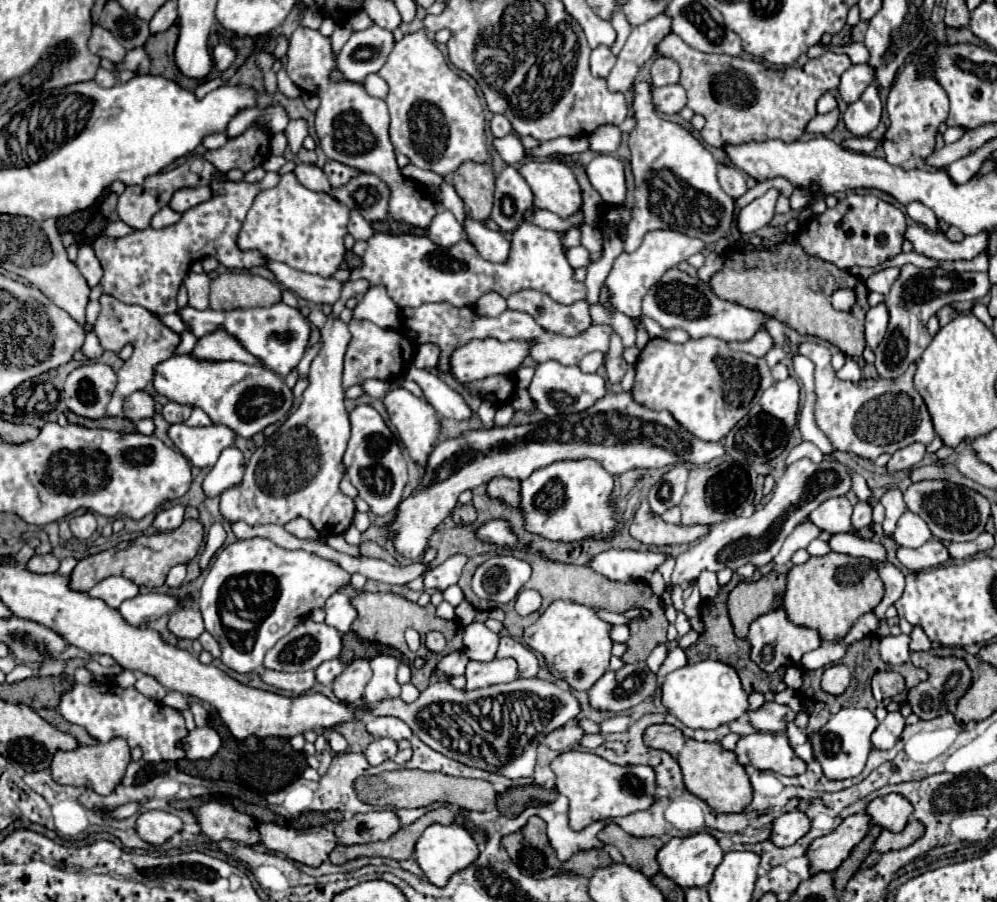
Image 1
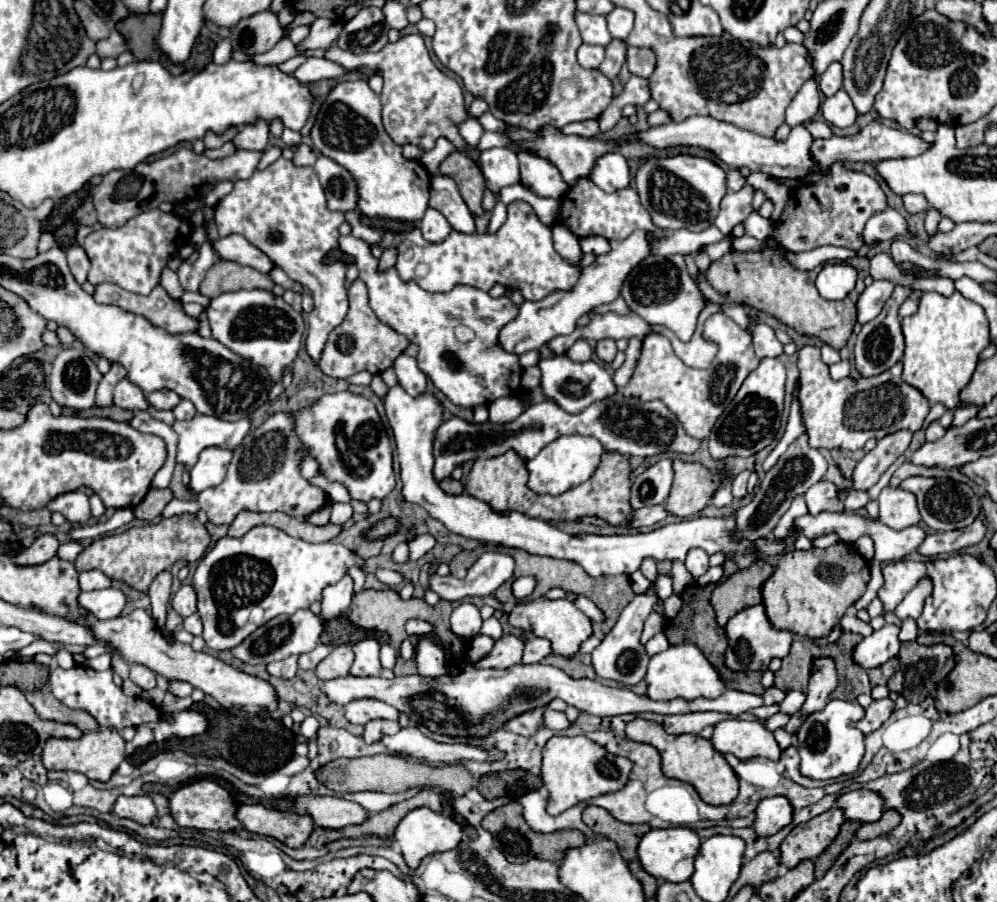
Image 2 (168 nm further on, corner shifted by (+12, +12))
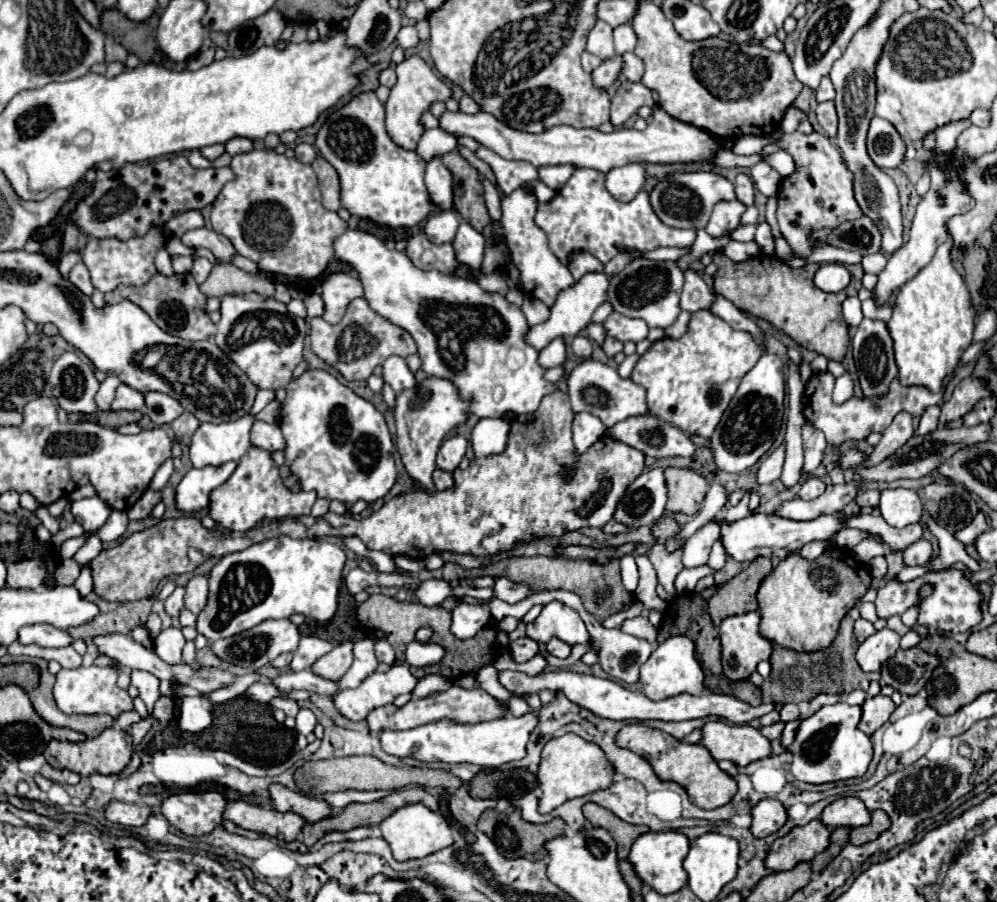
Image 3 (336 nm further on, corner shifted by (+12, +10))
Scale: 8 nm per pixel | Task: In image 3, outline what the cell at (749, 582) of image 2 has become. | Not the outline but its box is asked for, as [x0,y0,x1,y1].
[708,558,772,626]

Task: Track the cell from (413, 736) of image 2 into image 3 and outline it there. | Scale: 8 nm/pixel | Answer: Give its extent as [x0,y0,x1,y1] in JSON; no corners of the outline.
[382,710,538,768]

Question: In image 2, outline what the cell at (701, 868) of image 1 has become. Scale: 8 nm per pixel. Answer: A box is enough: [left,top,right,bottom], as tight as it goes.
[638,828,700,882]

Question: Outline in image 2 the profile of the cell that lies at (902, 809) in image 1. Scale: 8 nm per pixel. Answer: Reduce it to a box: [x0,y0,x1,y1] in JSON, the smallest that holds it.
[836,790,884,822]

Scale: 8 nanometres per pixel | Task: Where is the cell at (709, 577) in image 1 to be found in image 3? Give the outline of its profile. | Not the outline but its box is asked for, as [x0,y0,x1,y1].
[684,518,720,568]

